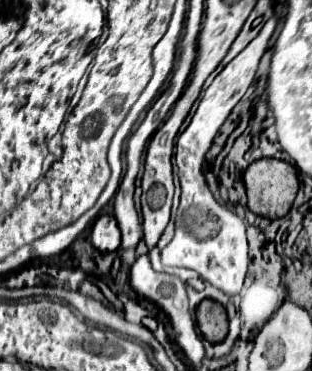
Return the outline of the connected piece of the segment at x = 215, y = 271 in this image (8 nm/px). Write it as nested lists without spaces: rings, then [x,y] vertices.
[[[271,17],[261,33],[233,59],[229,61],[223,71],[213,79],[213,83],[203,91],[203,97],[199,101],[199,107],[189,123],[189,127],[179,135],[175,145],[175,163],[179,167],[179,181],[181,181],[181,203],[175,217],[175,237],[171,243],[161,251],[163,265],[169,267],[185,267],[193,269],[201,275],[201,279],[209,281],[213,287],[221,289],[225,295],[233,297],[241,291],[243,279],[248,271],[249,255],[248,241],[245,237],[245,221],[239,219],[233,211],[221,207],[203,177],[203,159],[207,149],[211,147],[211,141],[231,109],[239,103],[239,99],[245,95],[247,87],[253,83],[257,63],[261,55],[267,51],[269,39],[275,31],[277,19]]]

